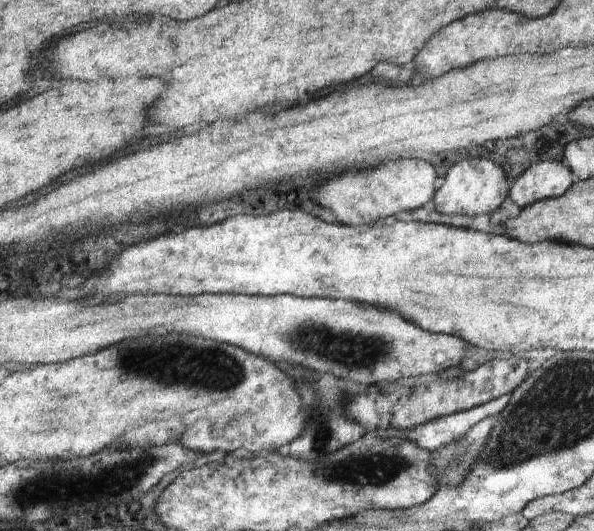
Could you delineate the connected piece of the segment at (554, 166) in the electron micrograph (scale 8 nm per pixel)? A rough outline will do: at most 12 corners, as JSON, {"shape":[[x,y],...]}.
{"shape":[[548,160],[532,164],[508,197],[521,209],[560,198],[573,172]]}

